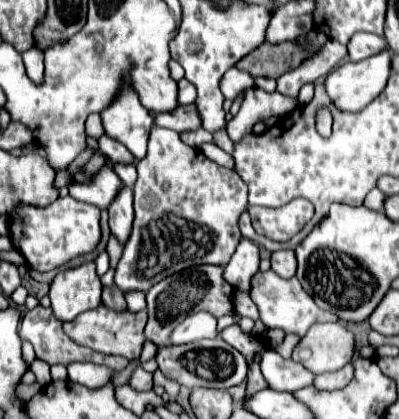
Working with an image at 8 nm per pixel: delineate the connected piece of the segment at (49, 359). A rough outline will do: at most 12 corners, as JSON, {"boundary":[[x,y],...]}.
{"boundary":[[41,304],[27,310],[19,336],[47,364],[93,362],[121,372],[129,362],[79,346]]}

